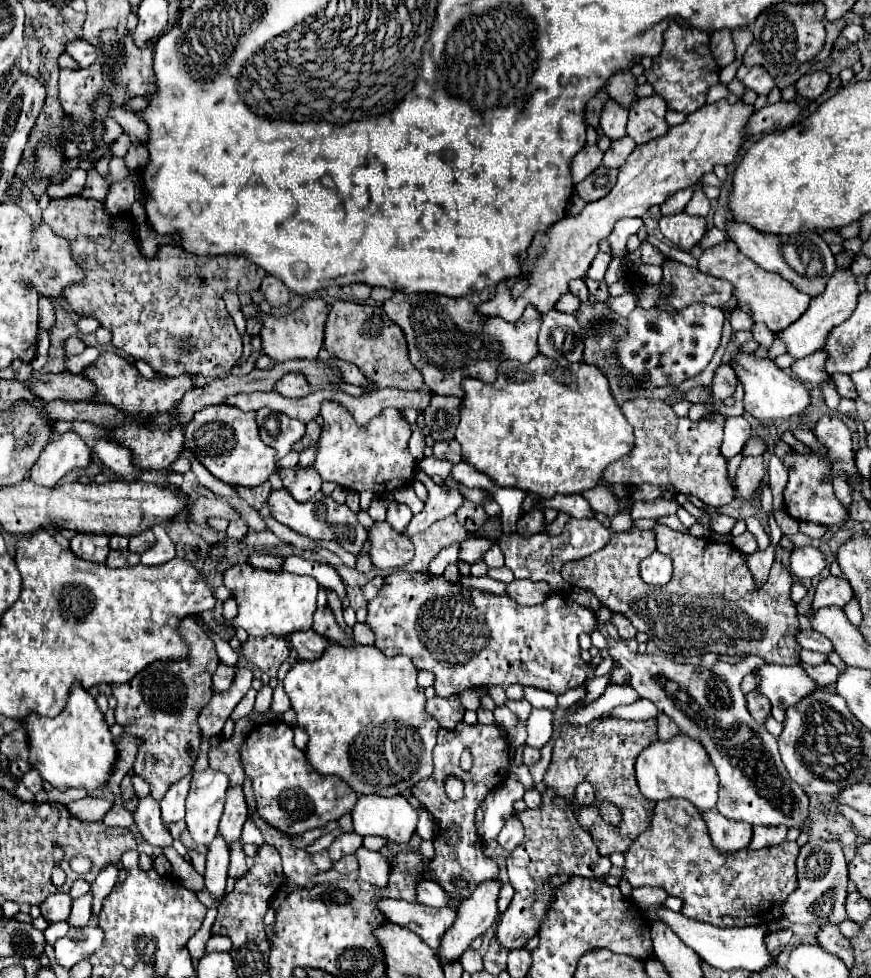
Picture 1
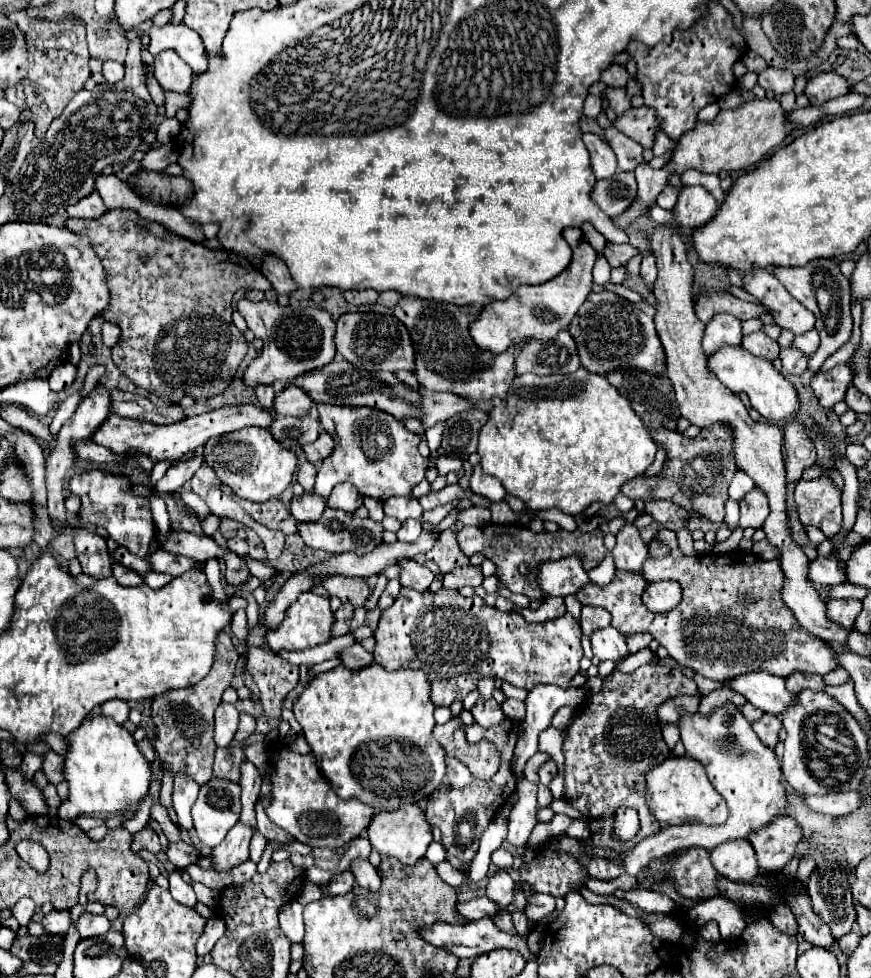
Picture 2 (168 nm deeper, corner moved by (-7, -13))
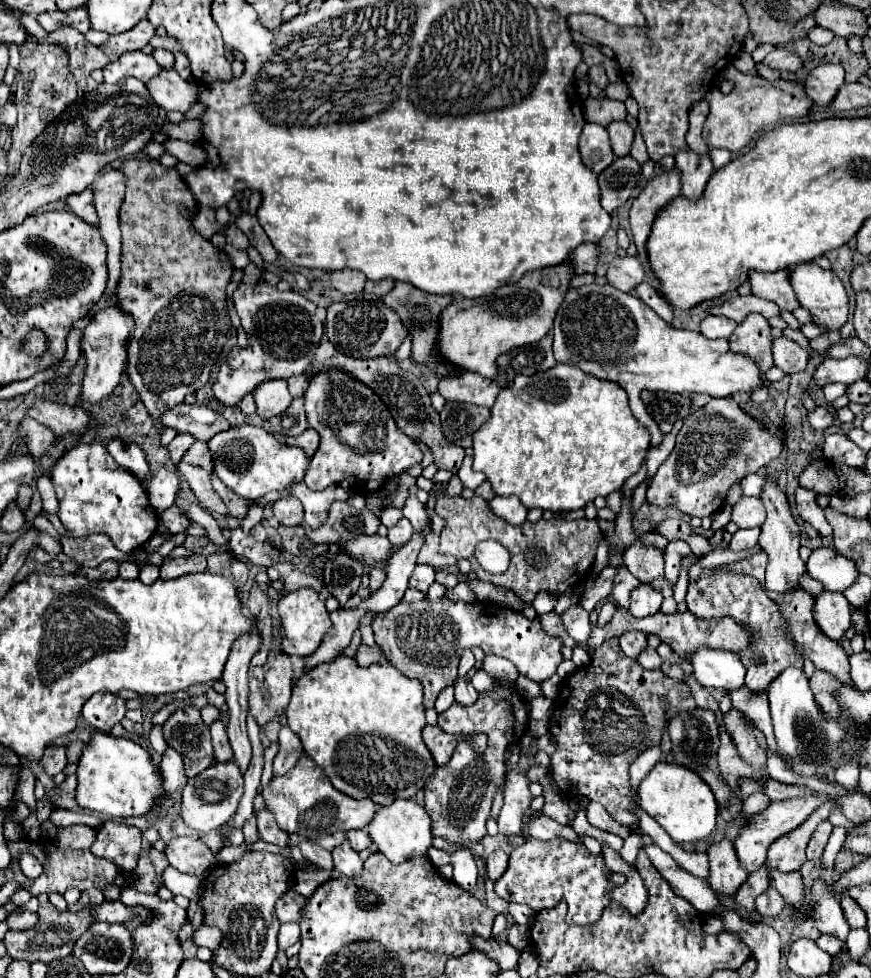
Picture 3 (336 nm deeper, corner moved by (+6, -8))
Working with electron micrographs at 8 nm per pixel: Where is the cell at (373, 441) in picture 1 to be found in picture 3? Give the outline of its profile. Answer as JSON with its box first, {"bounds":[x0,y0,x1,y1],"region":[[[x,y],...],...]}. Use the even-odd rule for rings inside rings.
{"bounds":[303,370,423,494],"region":[[[331,370],[331,374],[311,378],[305,392],[305,412],[309,426],[321,436],[319,450],[313,454],[303,478],[311,490],[325,490],[331,484],[347,480],[359,494],[377,492],[385,480],[407,472],[423,460],[423,452],[397,428],[379,396],[347,374]]]}

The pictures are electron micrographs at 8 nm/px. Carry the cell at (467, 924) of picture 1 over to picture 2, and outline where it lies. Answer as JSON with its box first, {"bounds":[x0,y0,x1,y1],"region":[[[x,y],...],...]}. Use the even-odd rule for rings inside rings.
{"bounds":[486,871,514,911],"region":[[[498,871],[494,877],[490,877],[486,895],[500,905],[500,911],[512,903],[514,893],[514,879],[506,871]]]}

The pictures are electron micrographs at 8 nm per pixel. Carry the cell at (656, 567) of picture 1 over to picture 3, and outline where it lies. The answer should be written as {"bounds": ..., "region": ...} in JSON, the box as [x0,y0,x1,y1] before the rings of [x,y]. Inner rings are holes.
{"bounds":[629,584,663,618],"region":[[[639,584],[631,592],[629,612],[637,618],[645,618],[645,616],[651,616],[651,614],[659,612],[661,602],[663,602],[663,596],[657,588],[653,588],[651,584]]]}

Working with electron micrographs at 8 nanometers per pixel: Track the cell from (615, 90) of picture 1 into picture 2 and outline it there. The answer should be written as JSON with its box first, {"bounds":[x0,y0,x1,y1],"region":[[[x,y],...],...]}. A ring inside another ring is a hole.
{"bounds":[600,63,630,87],"region":[[[612,63],[610,67],[606,67],[602,73],[600,73],[600,81],[604,81],[606,85],[612,85],[612,87],[626,87],[630,75],[628,71],[618,65],[618,63]]]}

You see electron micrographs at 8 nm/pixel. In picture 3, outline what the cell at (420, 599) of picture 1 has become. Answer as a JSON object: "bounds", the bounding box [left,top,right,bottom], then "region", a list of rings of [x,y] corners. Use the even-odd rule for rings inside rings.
{"bounds":[371,596,563,708],"region":[[[447,596],[439,598],[437,602],[433,600],[419,600],[419,602],[405,602],[401,600],[397,606],[393,606],[391,610],[377,614],[371,622],[373,634],[375,634],[375,644],[381,648],[381,652],[385,654],[387,662],[393,664],[397,670],[401,670],[403,674],[407,674],[409,678],[417,678],[423,686],[423,706],[425,708],[433,708],[439,692],[447,686],[453,686],[455,678],[457,678],[457,666],[461,660],[461,652],[465,648],[473,648],[479,646],[485,654],[495,654],[501,658],[511,660],[521,676],[527,676],[535,682],[543,682],[547,678],[551,678],[557,670],[557,666],[563,662],[563,640],[559,636],[551,636],[543,630],[539,618],[529,620],[525,618],[521,612],[515,612],[507,606],[499,606],[495,602],[463,602],[463,600],[451,600]]]}

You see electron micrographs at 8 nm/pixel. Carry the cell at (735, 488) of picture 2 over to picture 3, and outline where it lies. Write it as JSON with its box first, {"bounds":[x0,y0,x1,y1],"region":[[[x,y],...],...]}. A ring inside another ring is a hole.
{"bounds":[739,474,763,496],"region":[[[747,474],[745,478],[741,478],[739,484],[743,484],[741,492],[743,496],[759,496],[761,488],[763,488],[763,476],[761,474]]]}

